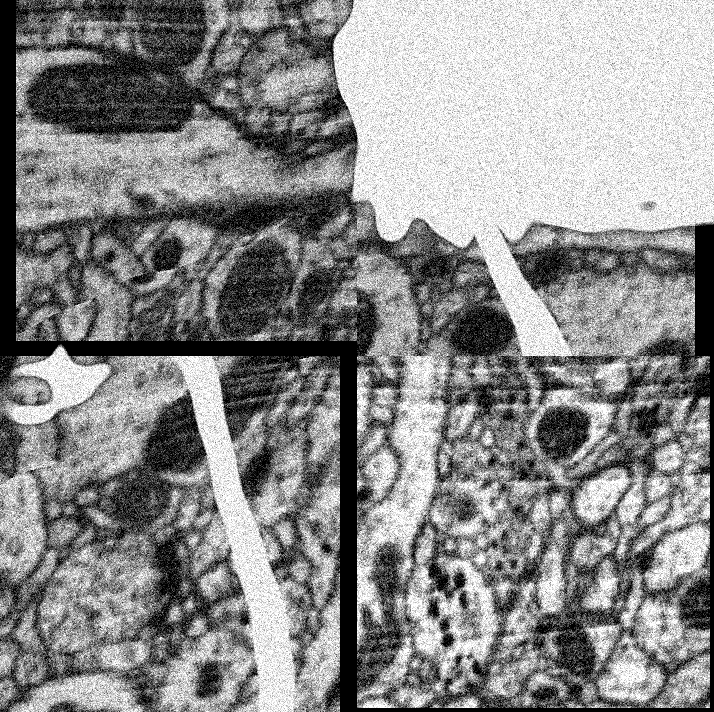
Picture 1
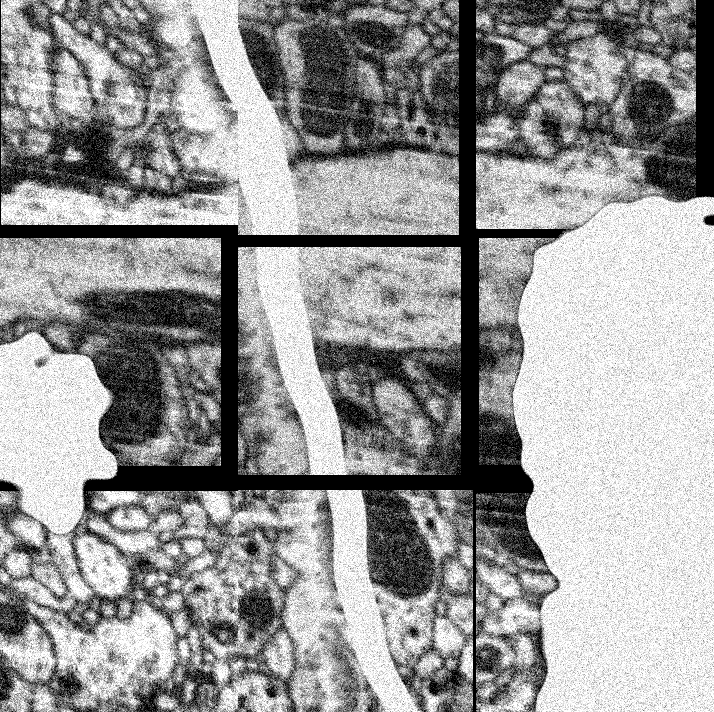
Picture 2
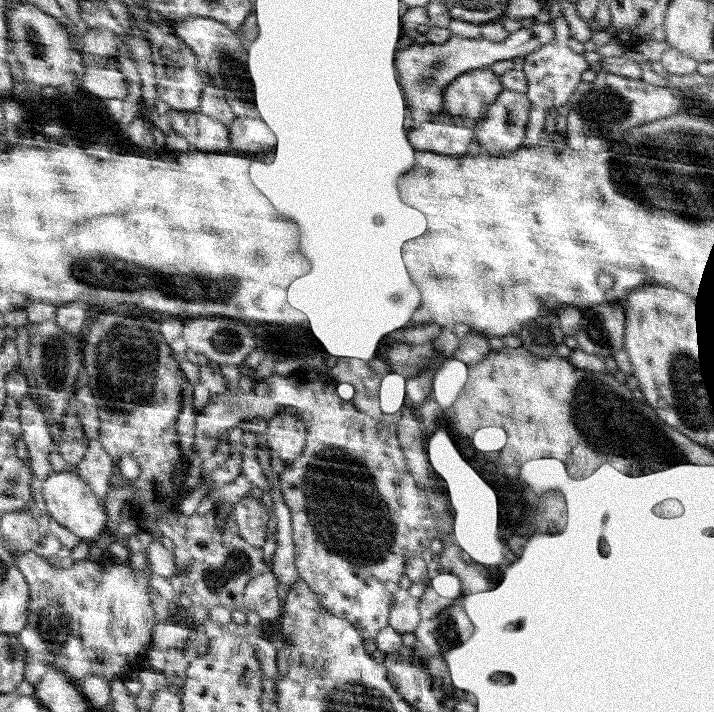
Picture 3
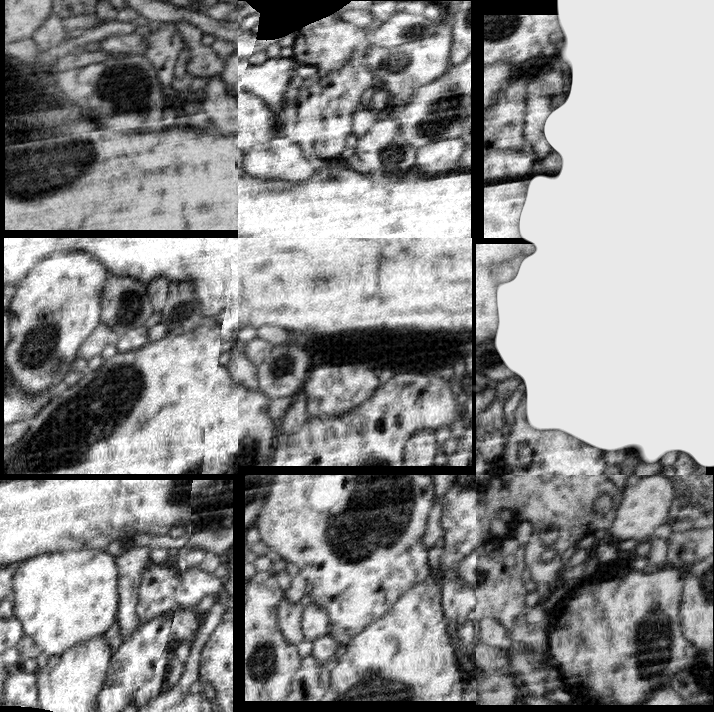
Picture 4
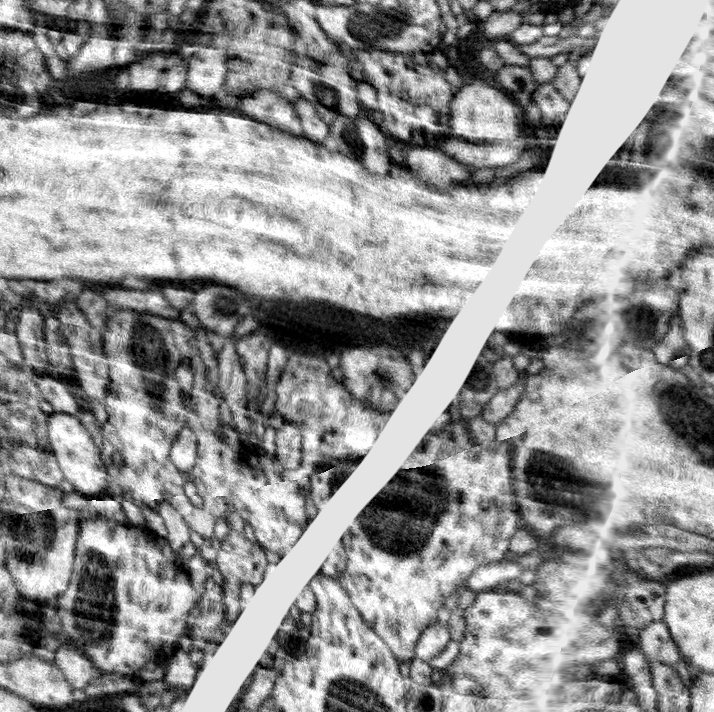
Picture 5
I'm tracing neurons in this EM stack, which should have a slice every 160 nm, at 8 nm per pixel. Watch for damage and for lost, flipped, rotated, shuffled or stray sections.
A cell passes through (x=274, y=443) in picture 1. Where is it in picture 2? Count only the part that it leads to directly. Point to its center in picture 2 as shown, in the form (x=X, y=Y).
(x=468, y=613)

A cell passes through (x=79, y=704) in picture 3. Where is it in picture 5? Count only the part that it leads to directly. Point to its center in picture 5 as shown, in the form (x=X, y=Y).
(x=77, y=667)

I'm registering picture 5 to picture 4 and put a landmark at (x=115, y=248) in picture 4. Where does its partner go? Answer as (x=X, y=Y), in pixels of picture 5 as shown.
(x=676, y=266)

